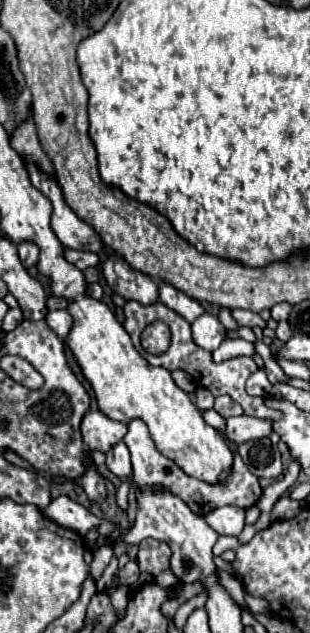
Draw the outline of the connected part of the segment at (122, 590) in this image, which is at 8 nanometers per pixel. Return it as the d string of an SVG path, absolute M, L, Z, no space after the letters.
M118 585L112 593L110 593L110 599L112 599L112 605L116 607L116 611L122 615L124 609L126 609L126 603L128 603L128 593L130 593L130 587L126 585Z

